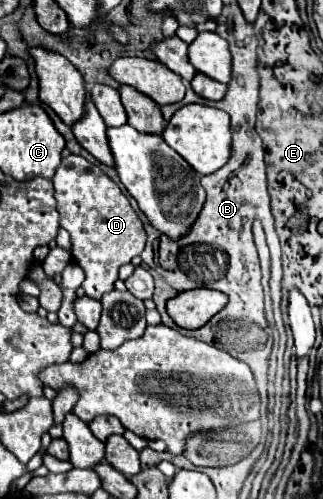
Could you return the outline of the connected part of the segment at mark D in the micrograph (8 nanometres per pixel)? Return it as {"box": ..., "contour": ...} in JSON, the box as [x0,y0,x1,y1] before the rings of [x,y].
{"box":[52,153,144,299],"contour":[[[72,153],[62,157],[52,181],[60,225],[70,233],[72,257],[86,273],[82,289],[88,297],[102,299],[106,291],[114,289],[118,269],[144,251],[144,225],[120,187],[108,175],[104,175],[98,165],[88,163],[84,157]]]}

